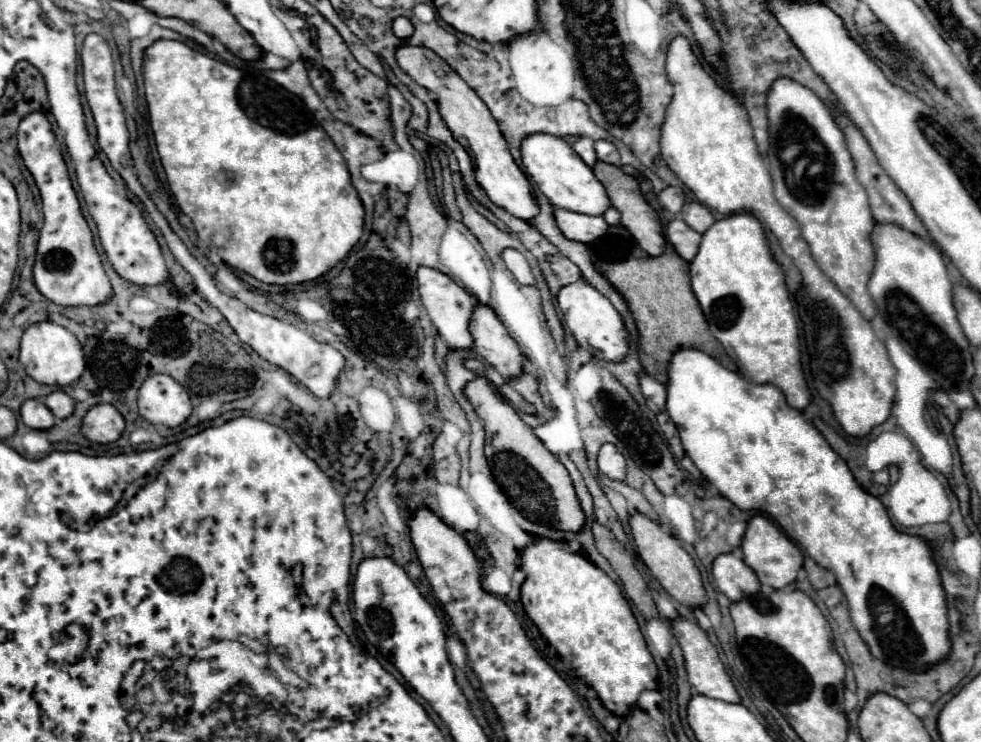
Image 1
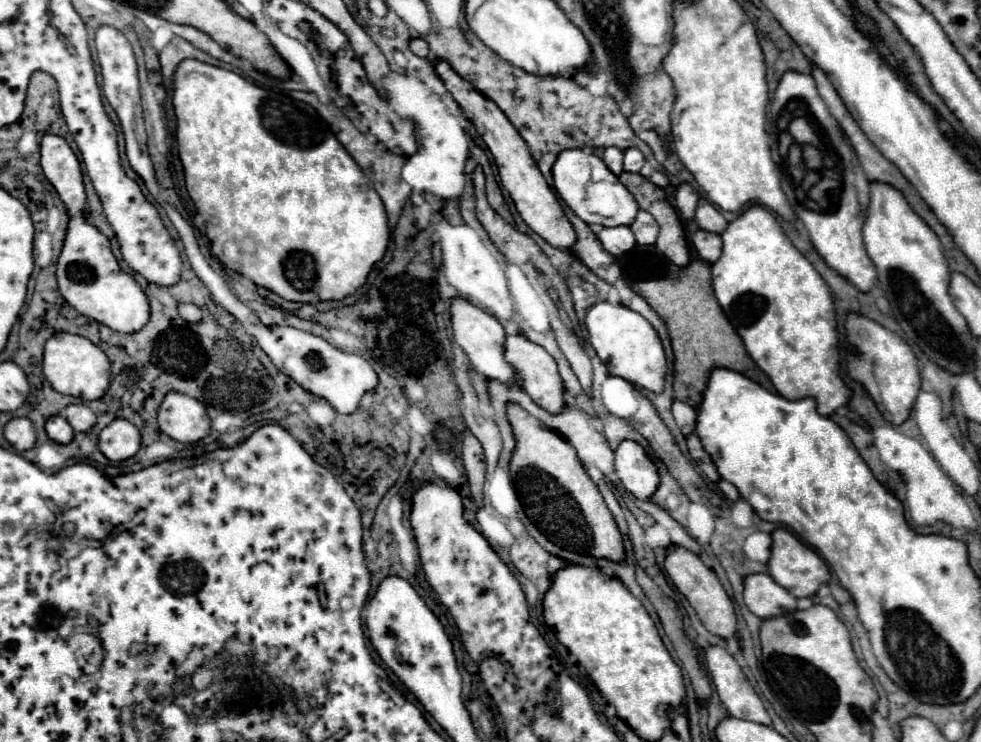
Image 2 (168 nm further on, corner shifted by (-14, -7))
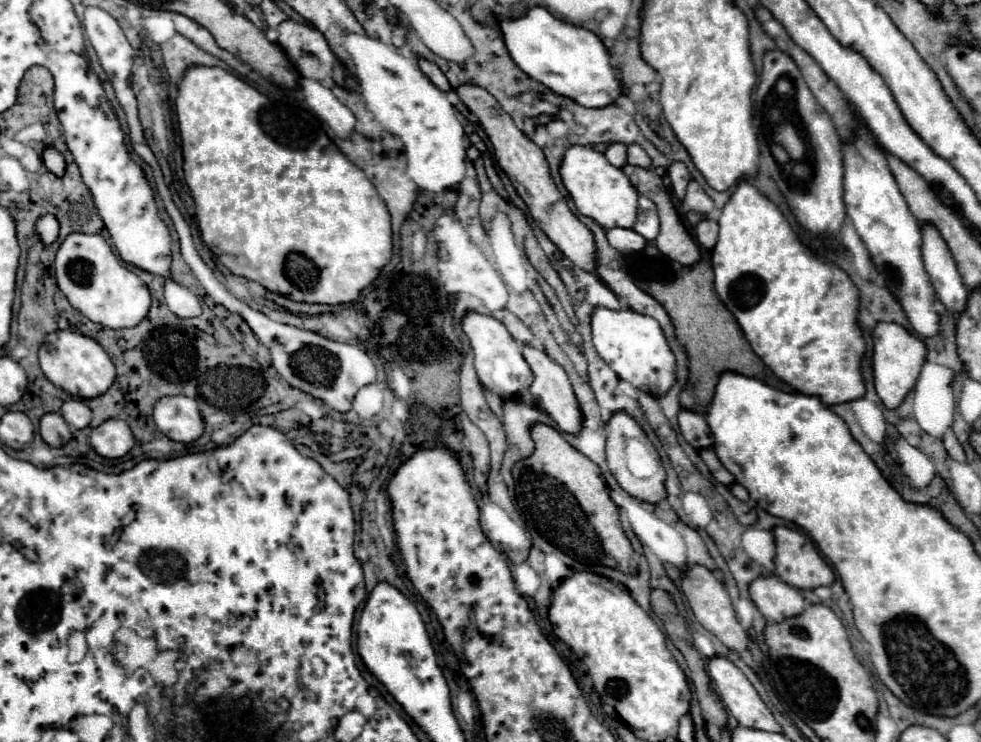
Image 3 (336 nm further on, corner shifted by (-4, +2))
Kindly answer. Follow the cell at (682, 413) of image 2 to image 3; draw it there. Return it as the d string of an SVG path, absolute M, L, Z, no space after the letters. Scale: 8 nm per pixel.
M680 411L678 415L678 423L680 423L680 431L684 435L684 439L694 447L694 449L706 449L712 447L712 431L706 423L704 417L698 417L698 413L686 413Z

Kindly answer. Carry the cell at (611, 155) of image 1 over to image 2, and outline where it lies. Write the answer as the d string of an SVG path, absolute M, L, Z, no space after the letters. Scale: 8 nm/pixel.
M638 148L624 150L624 170L628 170L628 172L640 172L642 164L644 164L644 156L642 156L642 152Z

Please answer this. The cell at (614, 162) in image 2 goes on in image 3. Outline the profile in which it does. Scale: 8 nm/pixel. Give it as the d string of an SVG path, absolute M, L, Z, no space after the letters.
M612 143L608 145L608 151L604 153L606 159L614 165L614 167L624 167L626 161L626 145L624 143Z

